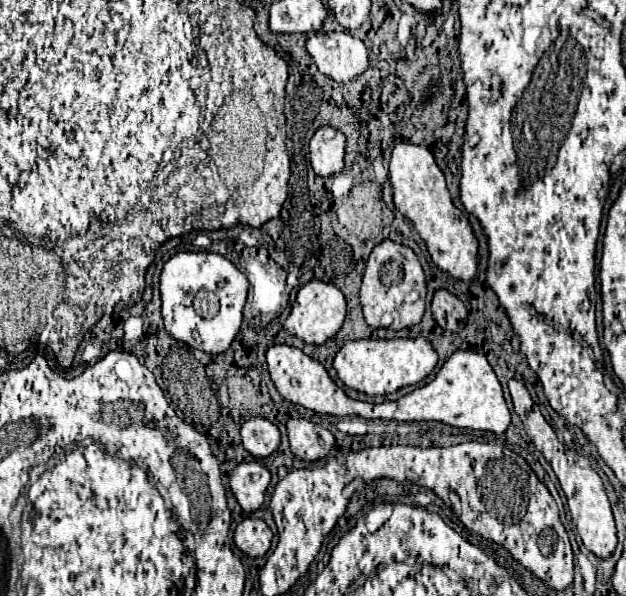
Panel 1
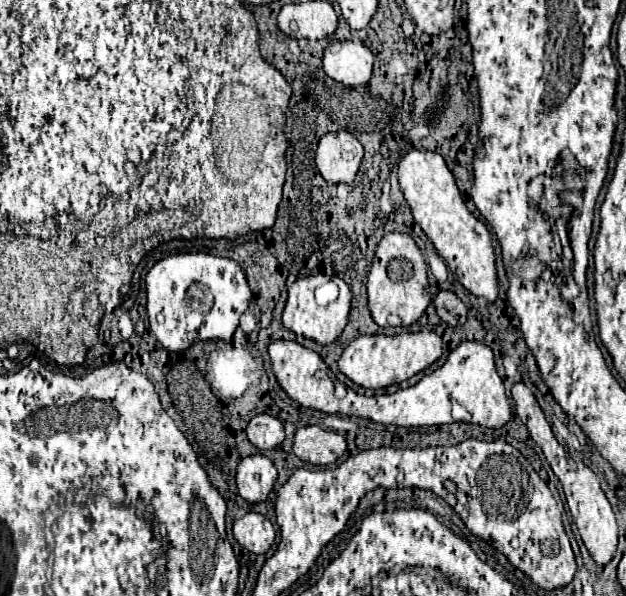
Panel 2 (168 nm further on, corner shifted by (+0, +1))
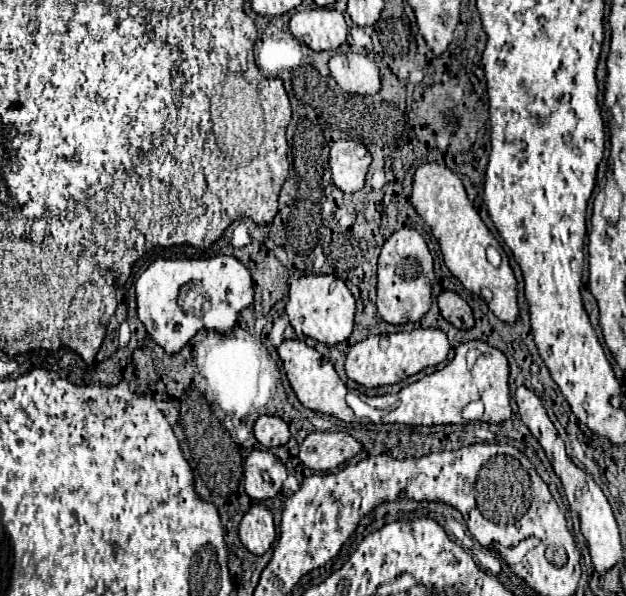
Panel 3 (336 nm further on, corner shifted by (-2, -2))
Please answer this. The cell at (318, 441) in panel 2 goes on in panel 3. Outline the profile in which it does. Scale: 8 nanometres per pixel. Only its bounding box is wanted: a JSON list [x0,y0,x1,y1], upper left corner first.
[300,432,360,470]

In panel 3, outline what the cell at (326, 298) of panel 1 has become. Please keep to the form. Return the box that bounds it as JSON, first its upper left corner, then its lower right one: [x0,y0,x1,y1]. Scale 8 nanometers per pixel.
[286,274,354,346]

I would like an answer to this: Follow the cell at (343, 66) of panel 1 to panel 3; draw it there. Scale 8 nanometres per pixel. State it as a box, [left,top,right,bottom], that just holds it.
[330,52,380,94]

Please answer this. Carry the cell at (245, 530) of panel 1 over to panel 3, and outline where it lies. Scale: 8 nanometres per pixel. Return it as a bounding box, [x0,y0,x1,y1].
[238,506,276,556]

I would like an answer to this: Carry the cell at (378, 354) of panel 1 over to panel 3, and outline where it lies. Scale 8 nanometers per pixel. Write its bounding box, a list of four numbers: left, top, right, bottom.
[346,328,450,388]

